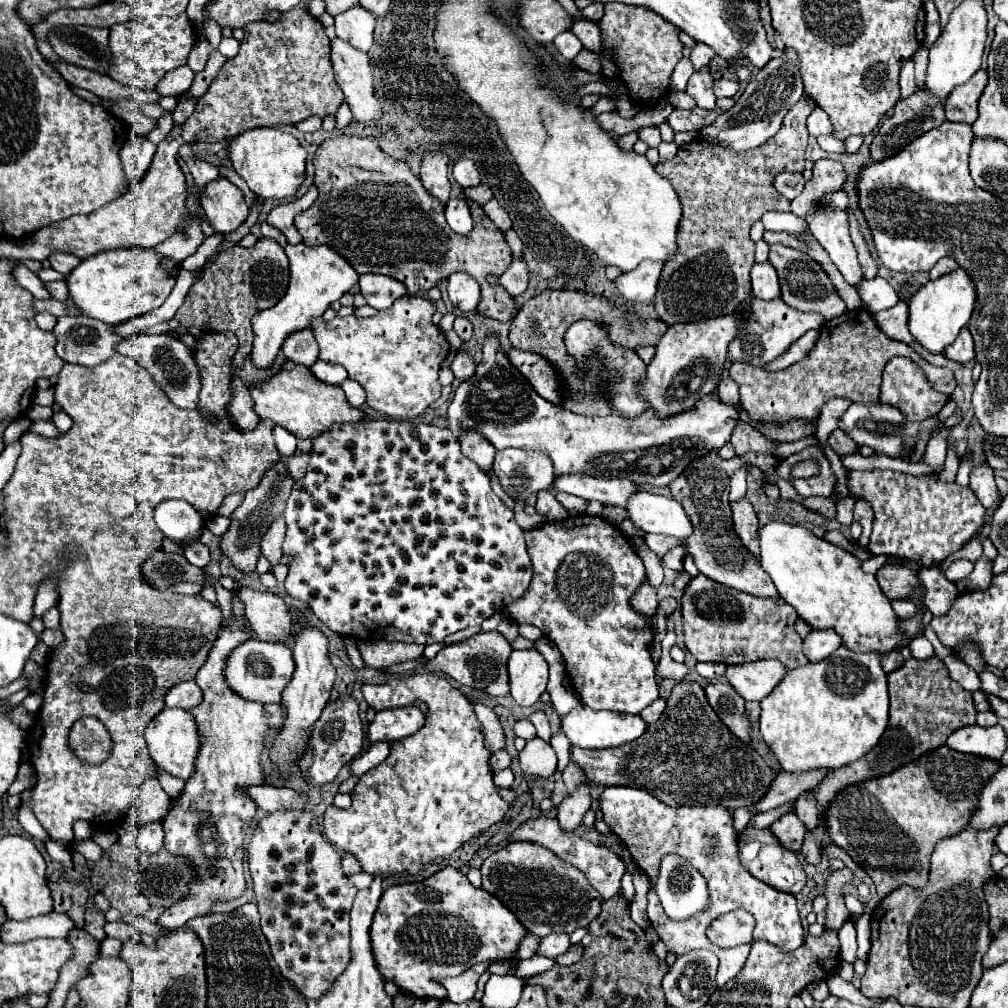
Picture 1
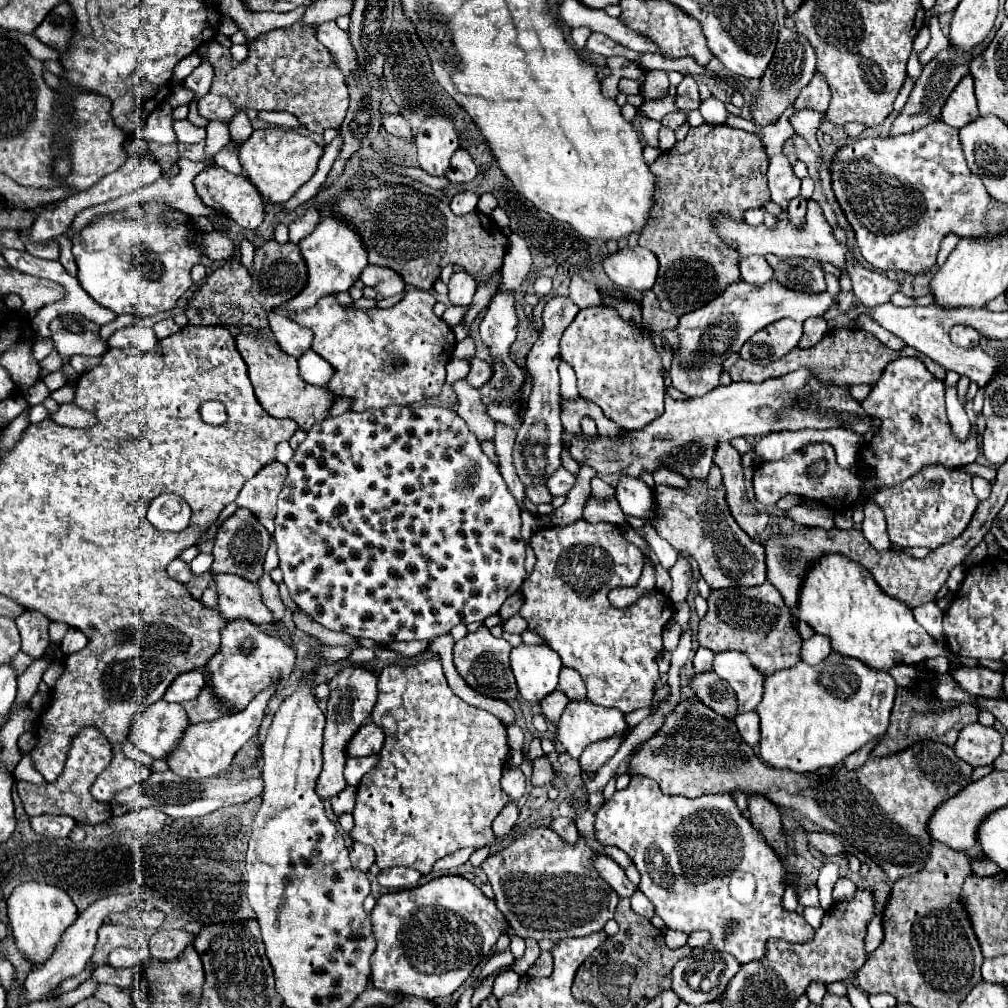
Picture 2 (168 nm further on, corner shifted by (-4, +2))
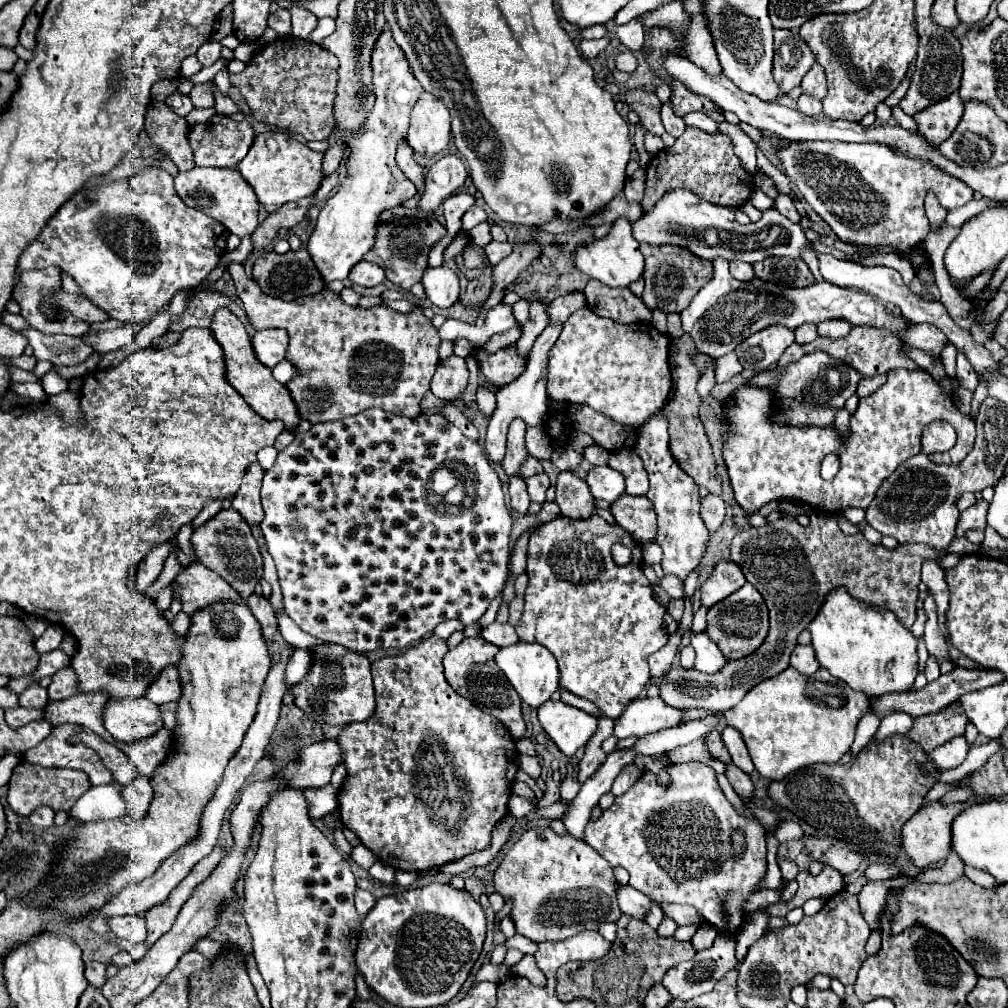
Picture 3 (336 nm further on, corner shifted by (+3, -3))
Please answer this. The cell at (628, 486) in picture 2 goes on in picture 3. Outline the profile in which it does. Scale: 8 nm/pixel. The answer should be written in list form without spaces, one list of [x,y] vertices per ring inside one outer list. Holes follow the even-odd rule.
[[[604,465],[604,467],[594,467],[594,471],[588,473],[586,483],[590,485],[592,495],[596,495],[596,499],[614,503],[620,495],[626,493],[626,481],[624,475],[620,475],[616,469]]]

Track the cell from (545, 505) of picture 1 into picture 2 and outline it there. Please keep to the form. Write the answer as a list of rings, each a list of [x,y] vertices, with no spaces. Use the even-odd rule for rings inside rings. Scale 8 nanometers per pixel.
[[[539,484],[539,486],[525,486],[525,496],[527,496],[533,504],[551,502],[551,494],[549,494],[547,486],[543,486],[543,484]]]

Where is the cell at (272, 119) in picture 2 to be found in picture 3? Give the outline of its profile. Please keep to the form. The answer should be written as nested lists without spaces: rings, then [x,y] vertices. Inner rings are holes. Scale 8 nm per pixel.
[[[213,80],[210,82],[212,83],[212,88],[214,89],[214,97],[216,101],[215,109],[217,113],[228,116],[235,113],[242,113],[242,111],[240,111],[238,106],[229,98],[228,95],[220,93]]]

